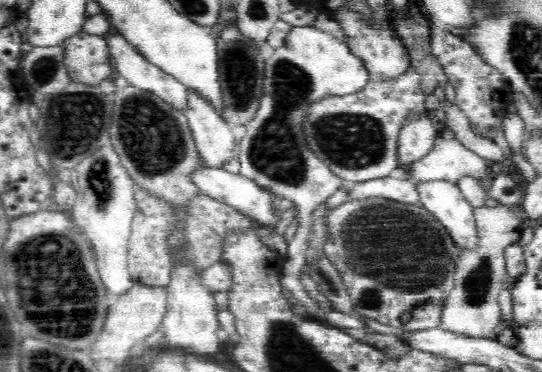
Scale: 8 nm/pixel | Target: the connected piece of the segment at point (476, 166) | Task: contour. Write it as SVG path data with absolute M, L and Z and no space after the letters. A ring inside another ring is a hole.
M450 129L441 130L435 138L435 147L420 160L417 160L409 168L410 174L403 173L403 177L408 178L416 183L428 182L434 180L445 180L455 183L460 177L474 177L478 180L492 178L492 175L487 173L486 160L478 156L472 150L463 146L454 137L454 133Z

